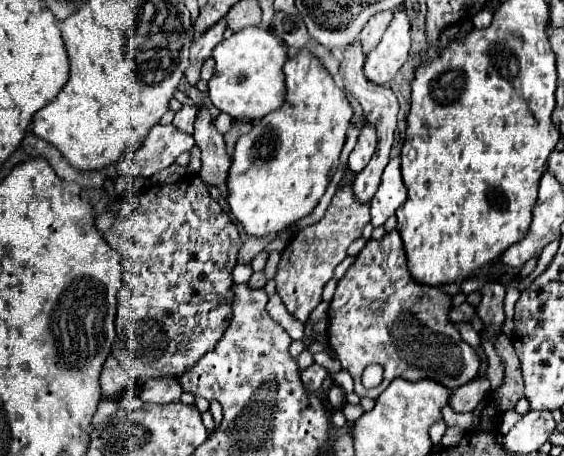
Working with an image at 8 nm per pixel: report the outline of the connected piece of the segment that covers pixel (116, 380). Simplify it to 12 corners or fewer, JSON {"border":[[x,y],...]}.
{"border":[[115,357],[101,371],[103,397],[115,397],[129,383]]}

